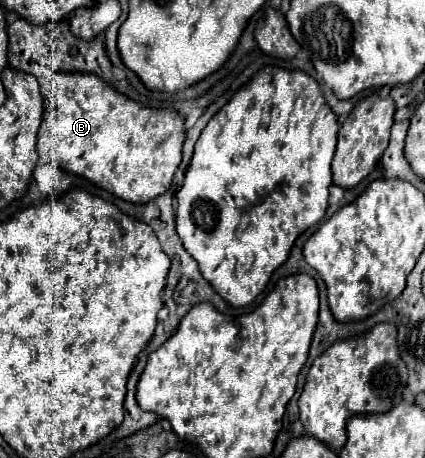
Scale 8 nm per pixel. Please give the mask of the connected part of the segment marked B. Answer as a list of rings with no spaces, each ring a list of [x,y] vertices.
[[[53,73],[47,83],[41,83],[41,91],[45,97],[45,113],[37,137],[39,163],[59,161],[63,171],[81,175],[129,203],[147,203],[169,189],[173,173],[181,163],[181,147],[185,141],[183,115],[175,109],[145,107],[93,73]]]

